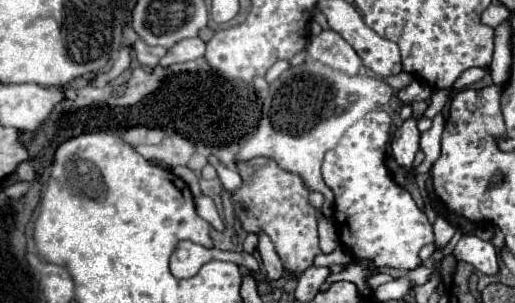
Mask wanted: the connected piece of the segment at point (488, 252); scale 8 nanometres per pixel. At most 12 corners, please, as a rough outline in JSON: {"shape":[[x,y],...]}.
{"shape":[[463,235],[453,249],[457,261],[485,275],[499,271],[495,247]]}

